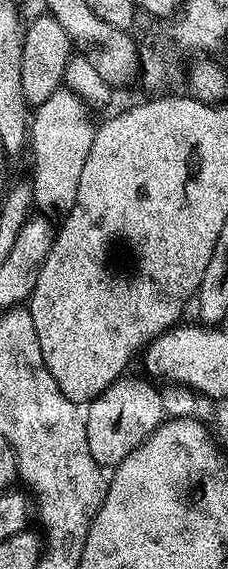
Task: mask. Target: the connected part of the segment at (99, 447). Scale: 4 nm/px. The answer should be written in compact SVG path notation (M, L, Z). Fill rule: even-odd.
M123 377L91 399L86 412L88 449L104 469L113 469L142 444L164 422L162 392L153 382Z

